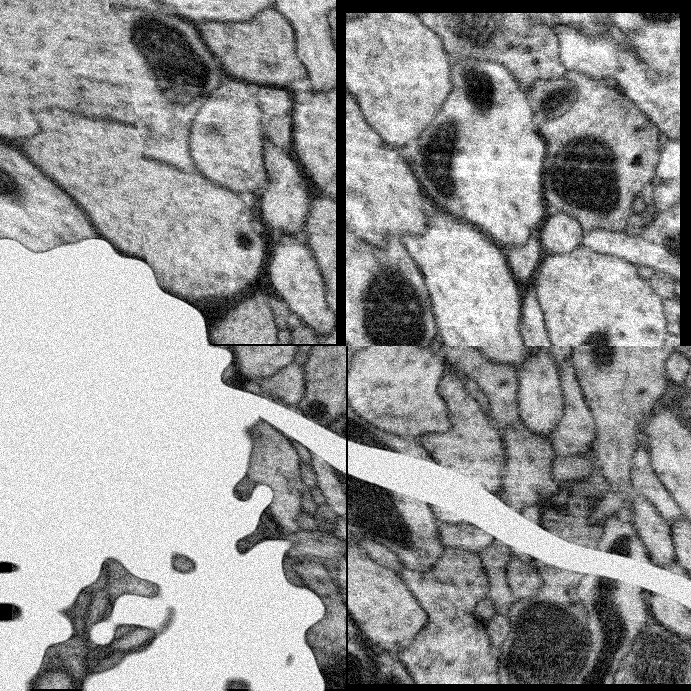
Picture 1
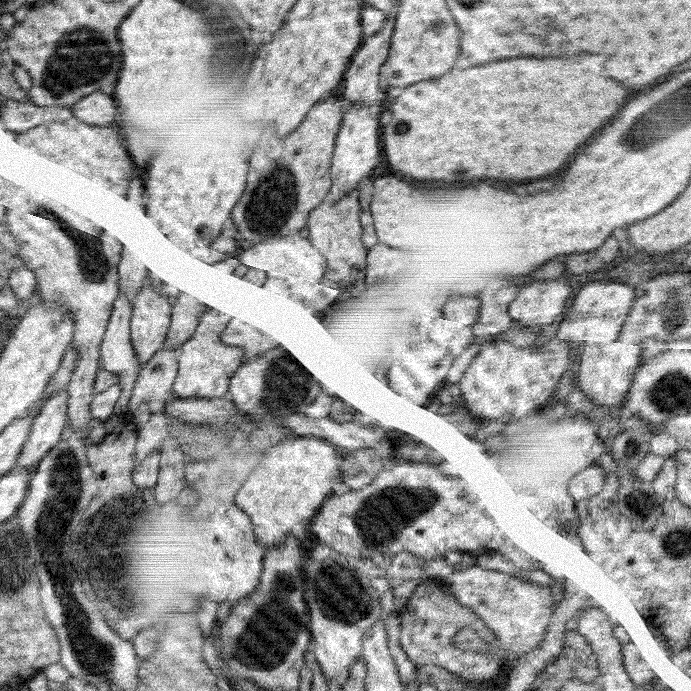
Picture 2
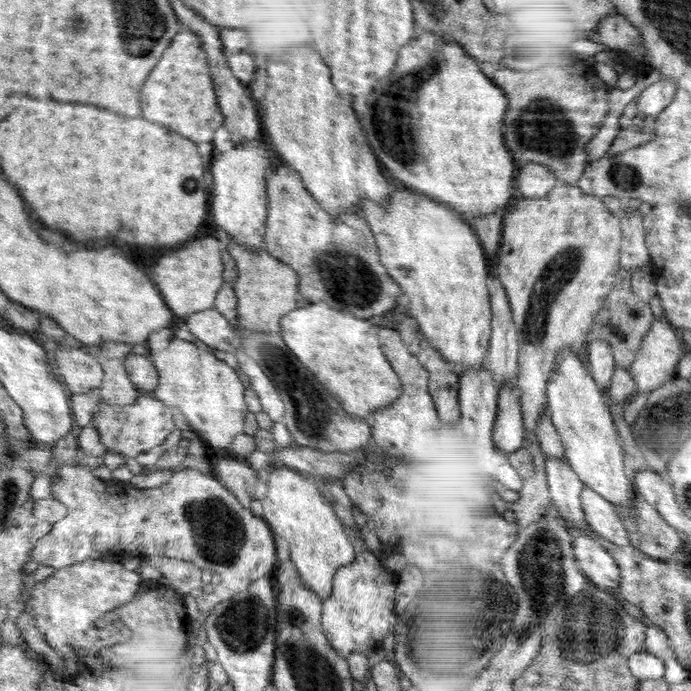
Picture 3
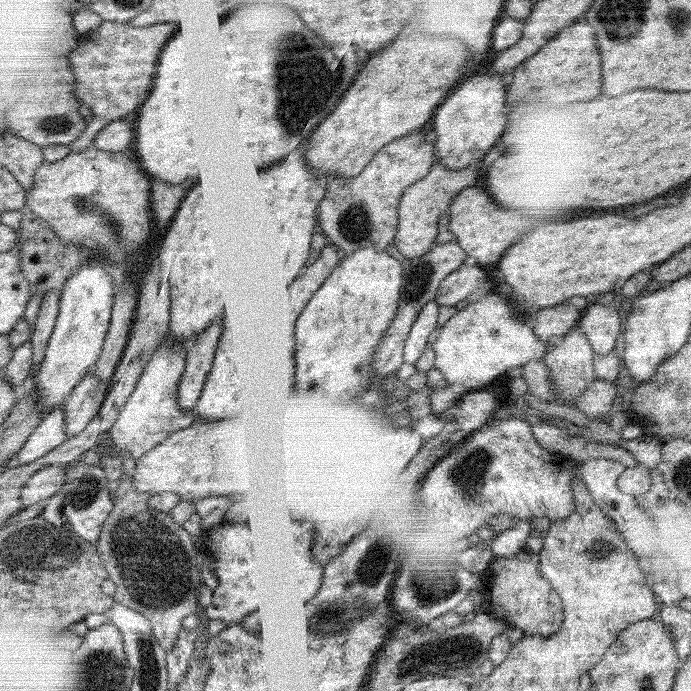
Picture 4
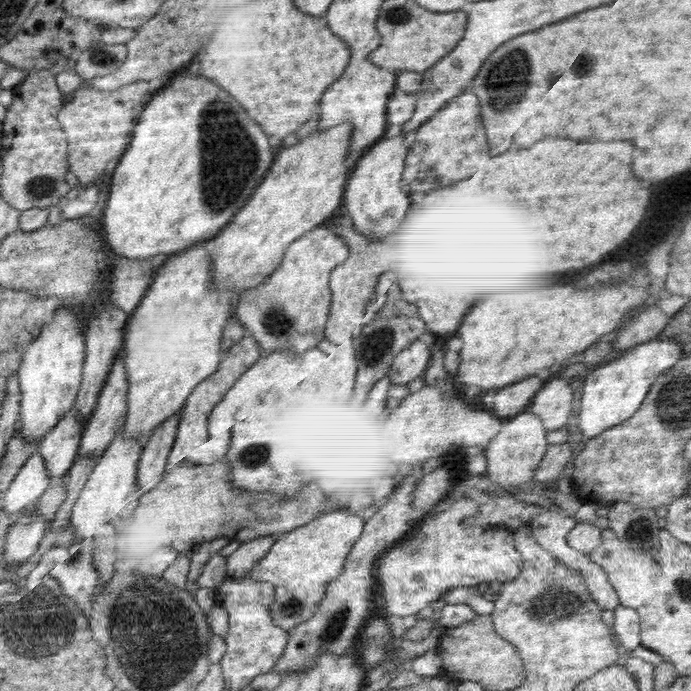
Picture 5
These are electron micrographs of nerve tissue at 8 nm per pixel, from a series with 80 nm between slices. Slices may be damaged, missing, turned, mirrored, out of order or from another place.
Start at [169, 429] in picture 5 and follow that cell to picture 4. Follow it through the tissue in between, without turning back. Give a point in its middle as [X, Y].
[201, 353]

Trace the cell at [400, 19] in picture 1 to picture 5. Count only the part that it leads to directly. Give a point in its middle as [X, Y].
[277, 62]

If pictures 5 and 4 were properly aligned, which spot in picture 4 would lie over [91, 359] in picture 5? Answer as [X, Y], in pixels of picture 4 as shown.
[123, 291]

